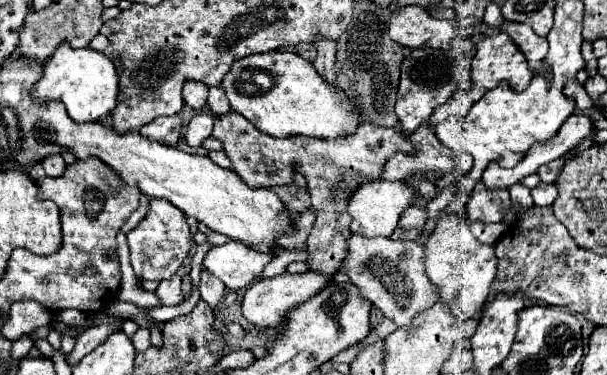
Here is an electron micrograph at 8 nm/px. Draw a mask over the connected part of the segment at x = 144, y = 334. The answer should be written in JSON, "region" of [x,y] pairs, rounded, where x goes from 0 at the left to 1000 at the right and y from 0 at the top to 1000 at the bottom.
{"region":[[[229,872],[224,893],[217,899],[217,915],[224,920],[224,936],[234,941],[247,920],[247,883],[242,875]]]}

